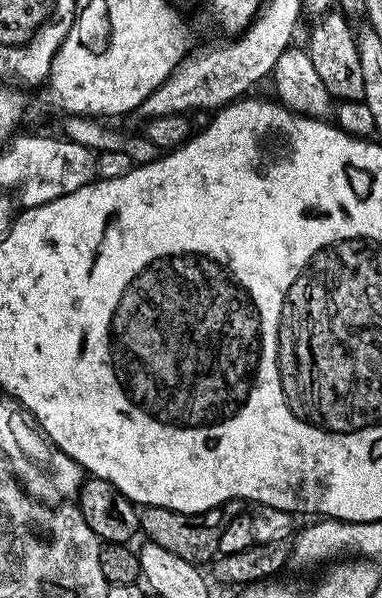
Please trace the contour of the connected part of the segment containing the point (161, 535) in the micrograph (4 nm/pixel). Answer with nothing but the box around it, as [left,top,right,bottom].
[139,498,245,564]

